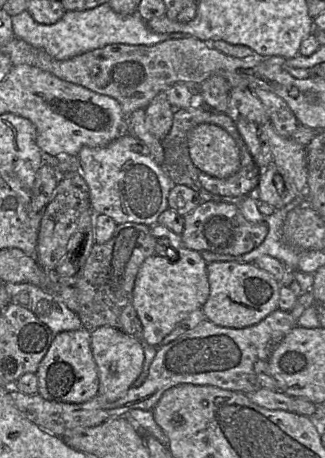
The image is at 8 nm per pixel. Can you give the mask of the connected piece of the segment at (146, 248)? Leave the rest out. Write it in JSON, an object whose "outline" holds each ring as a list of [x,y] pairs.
{"outline":[[[137,223],[119,224],[109,241],[94,244],[74,286],[77,314],[84,328],[92,331],[101,326],[110,326],[143,342],[143,327],[133,306],[133,289],[141,265],[148,257],[155,255],[155,246],[151,227]]]}

